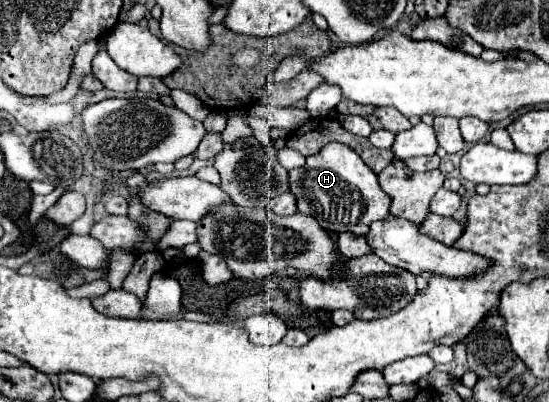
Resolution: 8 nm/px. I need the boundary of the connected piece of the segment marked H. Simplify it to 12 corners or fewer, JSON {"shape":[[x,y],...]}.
{"shape":[[349,146],[289,172],[297,210],[365,236],[391,198]]}

